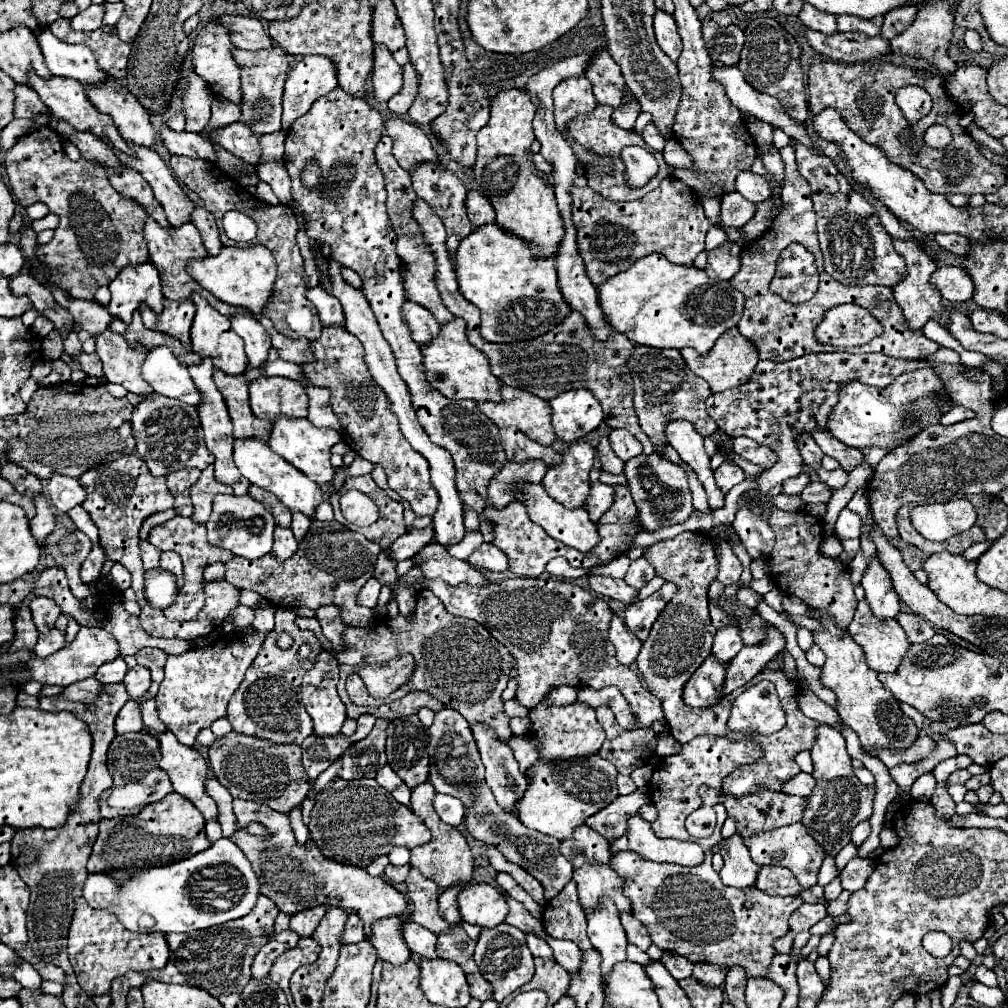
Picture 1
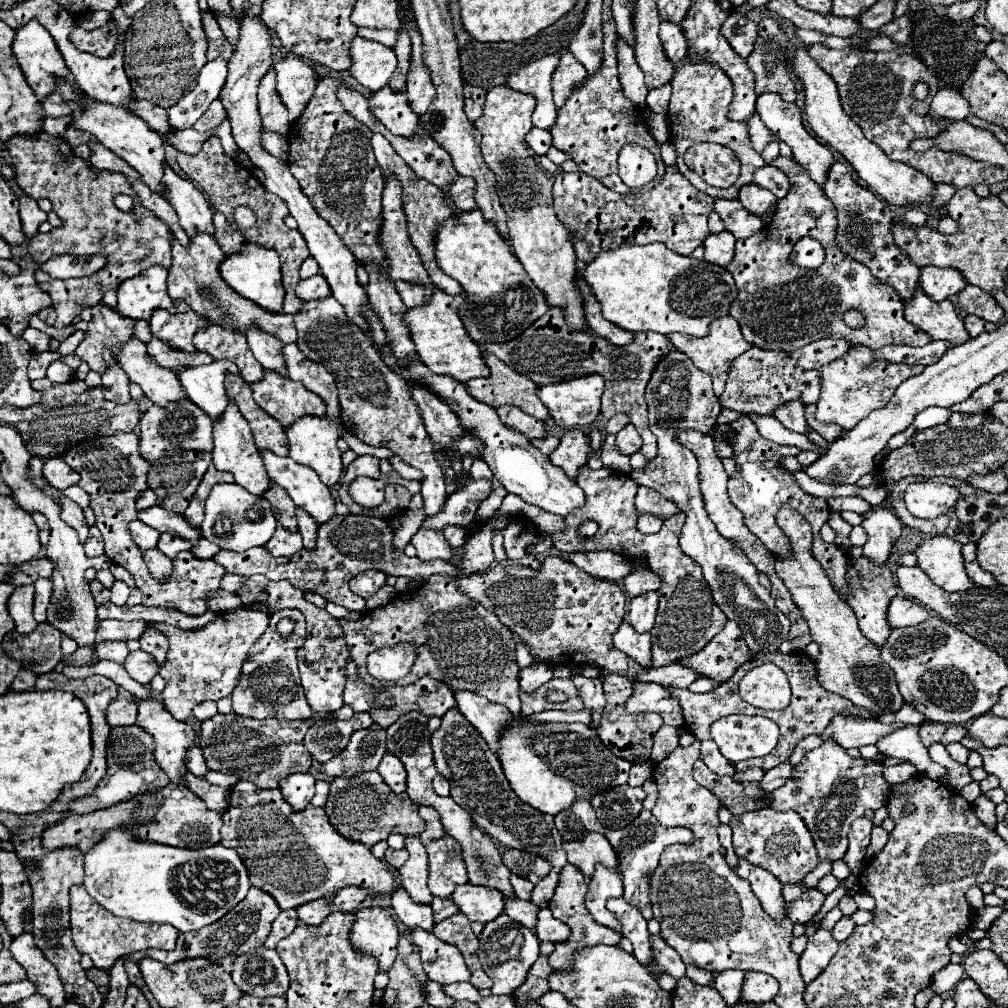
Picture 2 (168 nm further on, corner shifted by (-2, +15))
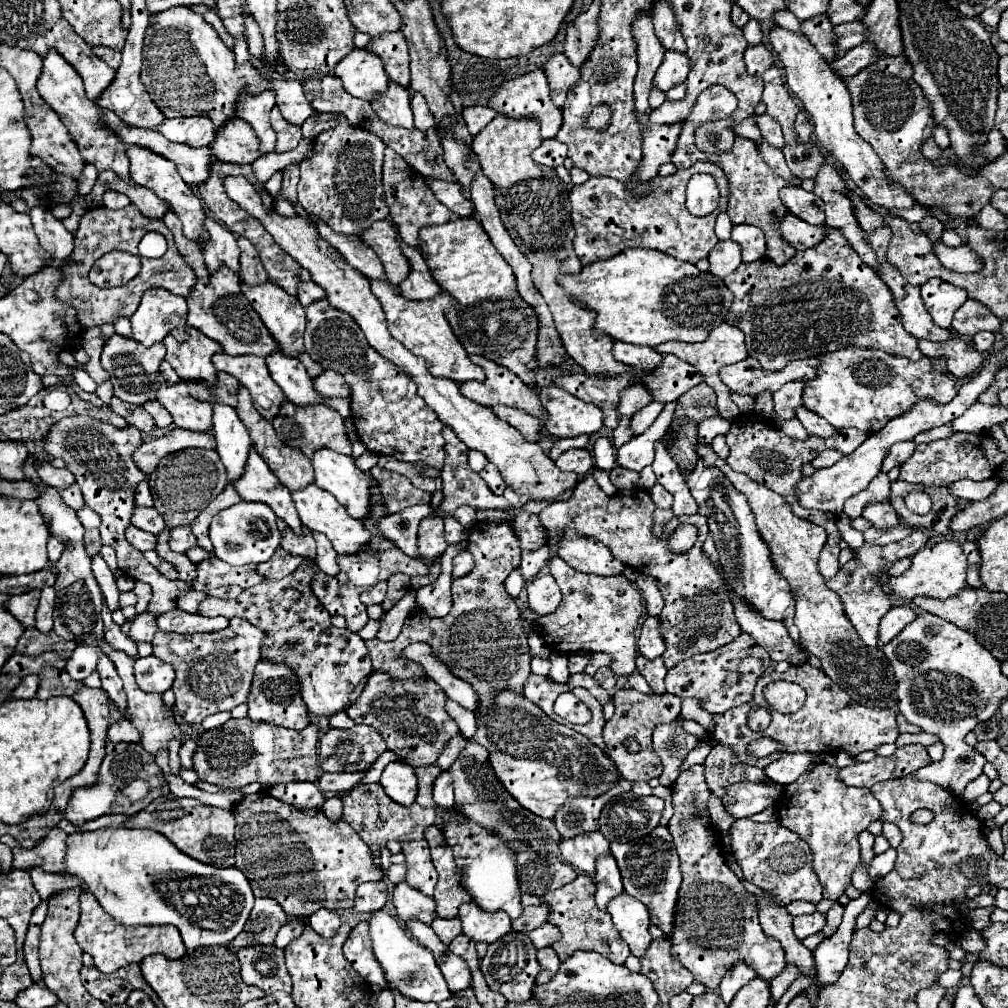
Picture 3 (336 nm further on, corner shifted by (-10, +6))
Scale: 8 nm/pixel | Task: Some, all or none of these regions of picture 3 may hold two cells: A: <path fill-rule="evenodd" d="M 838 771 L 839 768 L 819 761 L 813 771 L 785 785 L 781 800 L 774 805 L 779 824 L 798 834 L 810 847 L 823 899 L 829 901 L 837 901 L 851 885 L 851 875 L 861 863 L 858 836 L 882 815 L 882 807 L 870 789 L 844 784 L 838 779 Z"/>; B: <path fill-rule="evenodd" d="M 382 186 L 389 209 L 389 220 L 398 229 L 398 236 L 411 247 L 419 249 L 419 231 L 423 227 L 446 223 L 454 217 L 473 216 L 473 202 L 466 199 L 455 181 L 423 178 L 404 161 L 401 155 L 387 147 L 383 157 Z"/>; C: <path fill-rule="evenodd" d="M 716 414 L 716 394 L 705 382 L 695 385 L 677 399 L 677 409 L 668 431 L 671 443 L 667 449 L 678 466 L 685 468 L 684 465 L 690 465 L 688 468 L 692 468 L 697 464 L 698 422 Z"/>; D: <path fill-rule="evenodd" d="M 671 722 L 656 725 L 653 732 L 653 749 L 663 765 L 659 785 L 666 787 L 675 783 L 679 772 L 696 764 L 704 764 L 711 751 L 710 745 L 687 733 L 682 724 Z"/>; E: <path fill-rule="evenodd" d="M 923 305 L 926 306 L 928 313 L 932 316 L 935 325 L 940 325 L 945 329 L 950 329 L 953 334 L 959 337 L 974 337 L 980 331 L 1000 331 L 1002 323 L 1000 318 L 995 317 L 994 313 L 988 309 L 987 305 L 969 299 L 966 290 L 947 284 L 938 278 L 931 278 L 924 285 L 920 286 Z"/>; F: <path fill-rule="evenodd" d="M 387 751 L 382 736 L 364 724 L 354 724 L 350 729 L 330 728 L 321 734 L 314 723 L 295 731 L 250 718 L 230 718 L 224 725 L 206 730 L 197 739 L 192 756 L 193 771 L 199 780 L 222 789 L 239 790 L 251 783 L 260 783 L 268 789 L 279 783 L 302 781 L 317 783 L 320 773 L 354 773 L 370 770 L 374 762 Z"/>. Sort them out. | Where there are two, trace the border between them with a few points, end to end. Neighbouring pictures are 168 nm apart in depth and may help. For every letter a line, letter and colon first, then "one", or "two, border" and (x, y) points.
A: one
B: two, border (424, 178), (423, 180), (431, 192), (454, 216)
C: one
D: two, border (701, 741), (681, 761), (678, 768), (679, 771)
E: two, border (968, 298), (953, 314), (949, 328)
F: two, border (322, 735), (318, 739), (318, 763), (321, 772)

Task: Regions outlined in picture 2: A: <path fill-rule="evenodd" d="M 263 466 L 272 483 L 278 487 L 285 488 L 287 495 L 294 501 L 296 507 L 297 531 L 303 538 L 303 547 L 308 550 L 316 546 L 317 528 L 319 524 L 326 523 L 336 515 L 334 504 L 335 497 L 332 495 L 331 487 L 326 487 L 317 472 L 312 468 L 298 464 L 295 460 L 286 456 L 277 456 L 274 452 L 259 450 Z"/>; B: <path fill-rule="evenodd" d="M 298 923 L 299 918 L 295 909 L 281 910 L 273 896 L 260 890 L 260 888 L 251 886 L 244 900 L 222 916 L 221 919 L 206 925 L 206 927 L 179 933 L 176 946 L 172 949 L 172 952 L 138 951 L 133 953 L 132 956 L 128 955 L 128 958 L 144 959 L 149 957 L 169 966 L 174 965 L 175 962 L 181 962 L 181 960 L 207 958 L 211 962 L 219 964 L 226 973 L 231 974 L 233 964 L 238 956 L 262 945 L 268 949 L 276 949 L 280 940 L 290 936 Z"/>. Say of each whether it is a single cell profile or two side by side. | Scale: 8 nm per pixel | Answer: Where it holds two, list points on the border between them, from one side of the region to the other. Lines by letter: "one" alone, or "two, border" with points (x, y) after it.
A: two, border (297, 507), (301, 507), (318, 524)
B: two, border (281, 910), (271, 922), (269, 933), (263, 944)

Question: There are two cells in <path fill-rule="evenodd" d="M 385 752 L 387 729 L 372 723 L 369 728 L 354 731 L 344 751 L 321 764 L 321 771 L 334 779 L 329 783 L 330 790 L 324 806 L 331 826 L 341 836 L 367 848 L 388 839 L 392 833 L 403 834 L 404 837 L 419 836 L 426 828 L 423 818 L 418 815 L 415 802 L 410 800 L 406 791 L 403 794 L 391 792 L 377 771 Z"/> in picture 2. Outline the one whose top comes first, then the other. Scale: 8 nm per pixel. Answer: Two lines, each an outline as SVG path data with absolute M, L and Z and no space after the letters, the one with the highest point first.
M372 723L369 728L354 731L344 751L339 752L334 759L321 764L321 771L332 778L377 771L385 752L387 752L387 729Z
M378 771L359 772L358 775L333 778L329 783L330 790L324 806L326 815L341 836L352 842L370 848L380 841L386 840L392 833L419 836L424 832L426 824L418 815L415 802L406 795L395 794L387 787Z

